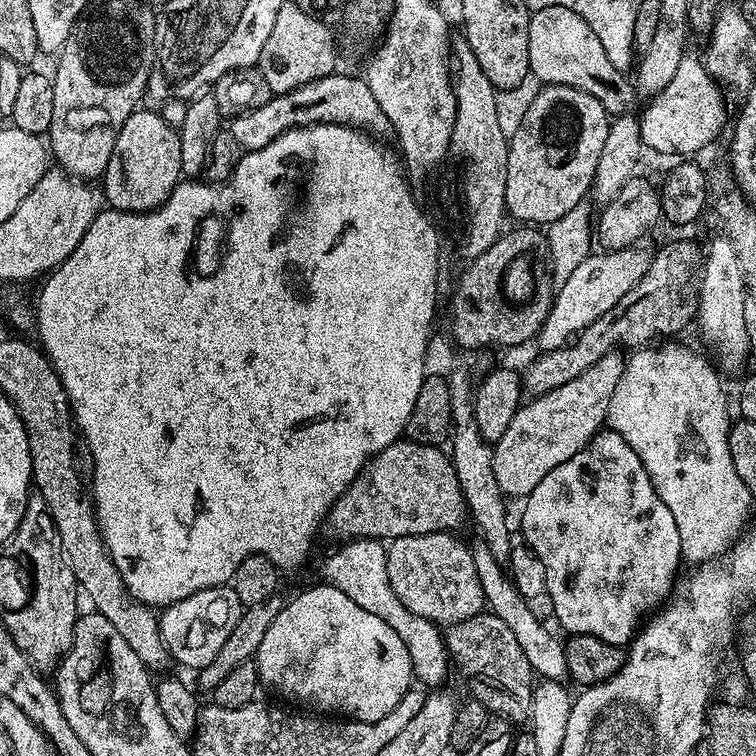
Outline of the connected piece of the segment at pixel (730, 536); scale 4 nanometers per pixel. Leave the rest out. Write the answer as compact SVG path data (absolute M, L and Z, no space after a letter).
M645 346L627 357L624 373L622 378L618 378L618 387L614 390L614 398L610 398L606 424L611 431L626 438L630 450L642 458L642 466L646 474L650 474L650 482L658 498L662 498L662 502L666 502L666 507L670 509L670 514L674 514L674 526L678 526L680 539L681 561L685 565L699 566L723 557L732 548L745 531L744 519L754 500L746 490L746 482L738 478L730 458L730 396L729 393L728 396L724 393L724 388L716 377L717 369L712 369L702 357L696 356L692 360L691 372L684 368L682 361L672 360L666 349L660 348L657 352L651 352L652 350Z

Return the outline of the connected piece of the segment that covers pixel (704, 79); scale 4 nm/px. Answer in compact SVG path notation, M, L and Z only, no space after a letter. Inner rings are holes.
M691 54L681 58L681 65L674 80L660 93L651 97L644 108L644 116L639 117L641 142L645 149L653 148L664 156L672 158L688 158L691 152L700 152L724 128L724 96L720 93L721 85L712 79L712 75L705 71L703 63Z

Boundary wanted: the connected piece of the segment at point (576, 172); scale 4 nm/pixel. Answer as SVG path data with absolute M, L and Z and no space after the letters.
M549 84L539 89L541 92L533 98L528 104L528 109L524 112L524 121L517 126L516 129L511 129L510 139L508 142L508 165L506 166L506 212L509 217L512 216L516 222L523 222L528 226L547 226L552 224L556 219L570 210L573 210L578 204L583 203L585 198L592 191L592 182L595 180L595 166L594 162L590 162L586 158L580 160L572 160L572 150L575 151L580 131L585 129L590 122L594 122L598 117L603 115L603 108L600 105L600 100L594 98L589 92L584 92L580 88L571 88L570 86L562 86L561 84Z

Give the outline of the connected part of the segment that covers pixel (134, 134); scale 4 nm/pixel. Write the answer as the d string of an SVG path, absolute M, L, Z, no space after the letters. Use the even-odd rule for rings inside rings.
M137 110L126 118L122 130L117 132L114 150L110 154L110 162L102 177L102 191L109 209L117 212L155 212L170 198L177 184L182 180L182 150L180 149L180 134L171 128L160 117L159 111L143 112Z

